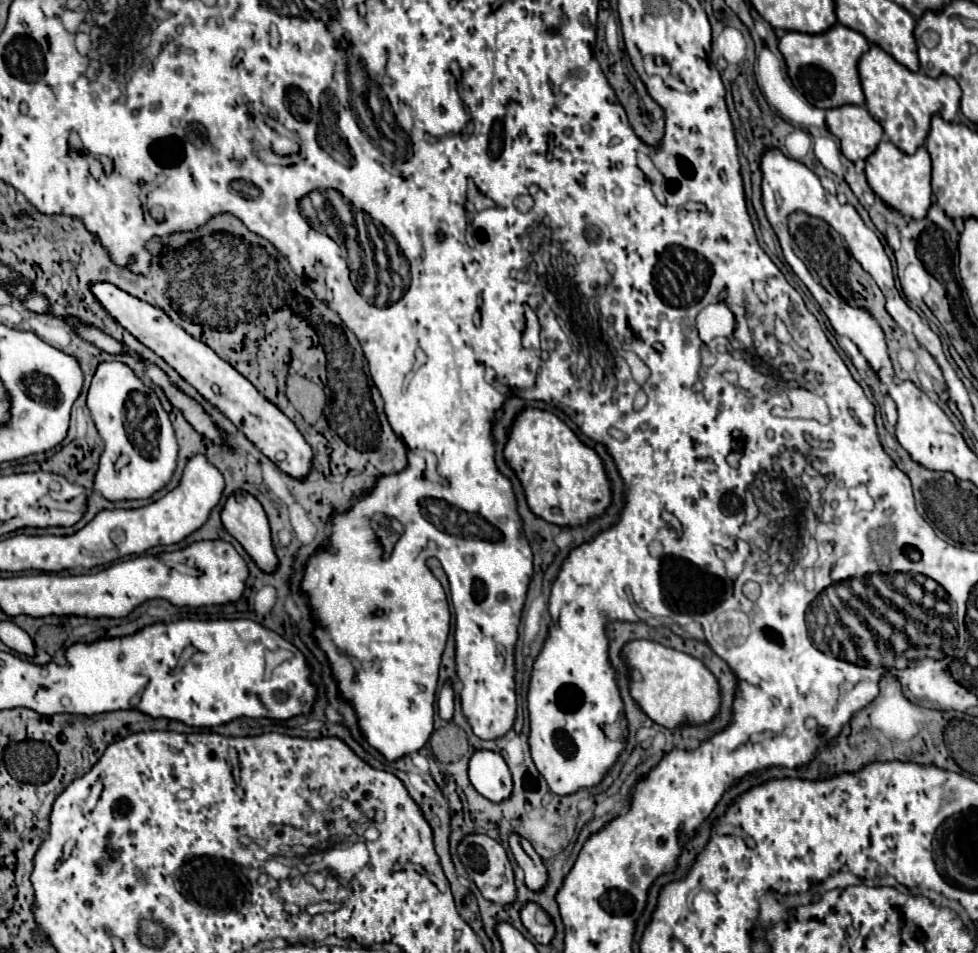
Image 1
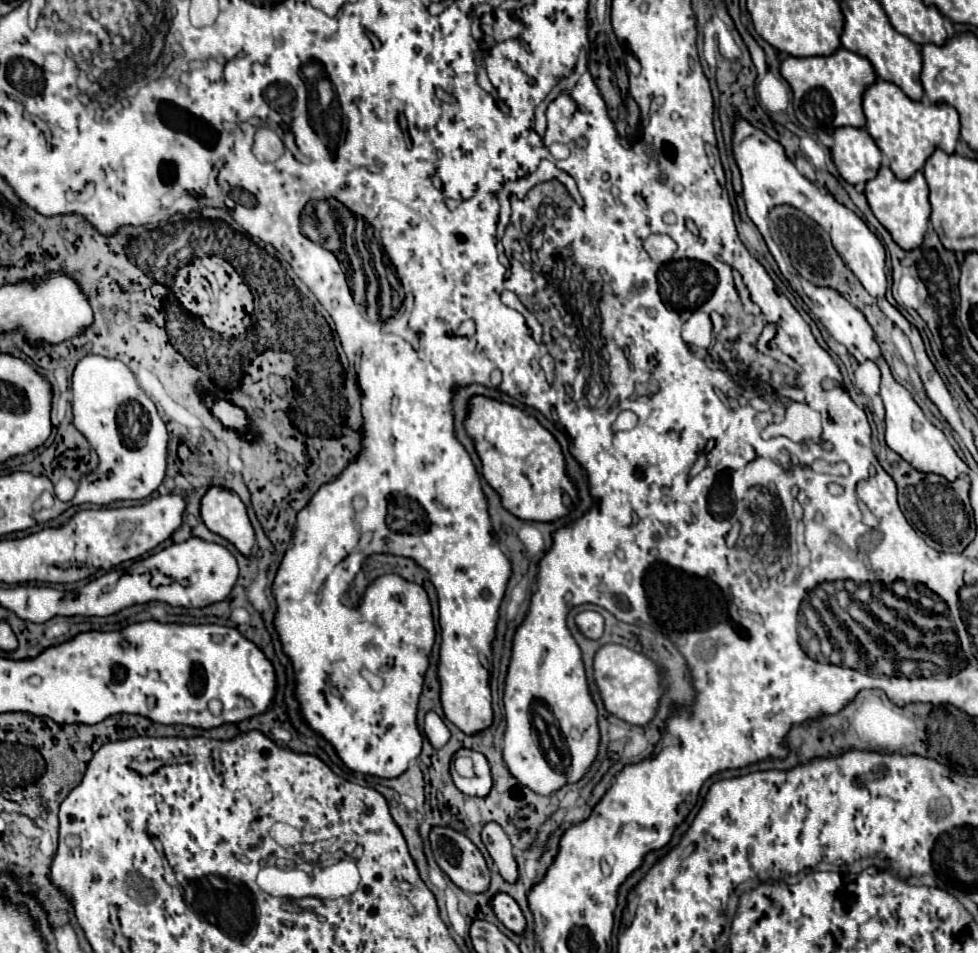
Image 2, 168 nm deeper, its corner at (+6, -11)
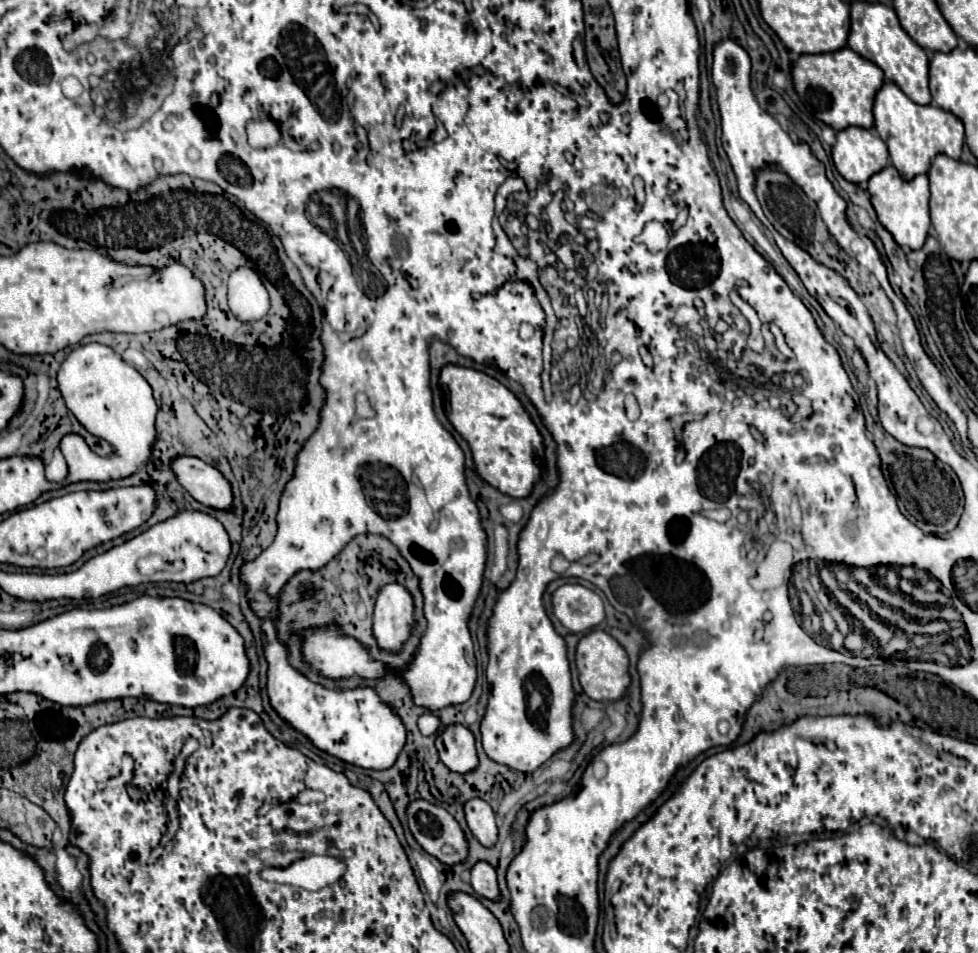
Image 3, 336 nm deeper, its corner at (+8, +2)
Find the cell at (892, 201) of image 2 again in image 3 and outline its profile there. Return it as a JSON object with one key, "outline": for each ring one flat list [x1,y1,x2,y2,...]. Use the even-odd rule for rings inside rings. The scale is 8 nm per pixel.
{"outline":[[888,164,884,170,876,172,868,180,868,192,870,192,870,200,872,200,872,206,876,210,880,224,894,236,894,240,900,246,918,250,924,244,924,240,928,236,928,228,930,228,928,176,918,174,912,180,904,180,898,174,898,170,892,164]]}

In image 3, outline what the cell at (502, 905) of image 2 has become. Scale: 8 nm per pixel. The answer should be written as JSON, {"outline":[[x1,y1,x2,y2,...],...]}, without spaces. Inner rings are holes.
{"outline":[[478,862,474,868,472,868,472,888,476,894,488,898,488,900,494,900,500,898,500,888,498,888,498,874,496,870,488,864,488,862]]}

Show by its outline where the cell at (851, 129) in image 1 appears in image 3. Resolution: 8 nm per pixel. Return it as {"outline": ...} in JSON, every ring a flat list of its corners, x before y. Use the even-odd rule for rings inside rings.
{"outline":[[848,126,836,134,832,158,838,172,858,184,888,164,888,150,874,130]]}

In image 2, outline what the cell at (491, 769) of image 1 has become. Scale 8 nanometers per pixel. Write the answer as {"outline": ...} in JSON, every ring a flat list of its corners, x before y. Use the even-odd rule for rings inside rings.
{"outline":[[460,749,462,755,468,755,472,759,472,767,474,767,474,777,466,779,466,777,460,777,454,769,452,769,452,779,454,779,454,785,466,793,466,795,488,795,490,793,490,787,492,787,492,777,490,777,490,767,486,763,486,757,482,753,476,753,472,749]]}

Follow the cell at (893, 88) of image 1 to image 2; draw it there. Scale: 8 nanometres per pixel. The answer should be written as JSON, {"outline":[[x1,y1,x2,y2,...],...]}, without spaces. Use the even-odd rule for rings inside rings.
{"outline":[[878,79,866,89,864,115,866,115,866,131,880,147,884,155,884,165,890,167,892,173,902,181,910,179,916,171,922,171,926,159,936,149,942,149,944,153,952,155,960,139,960,121,954,107,912,101,910,97,904,95,900,87,882,79]]}

